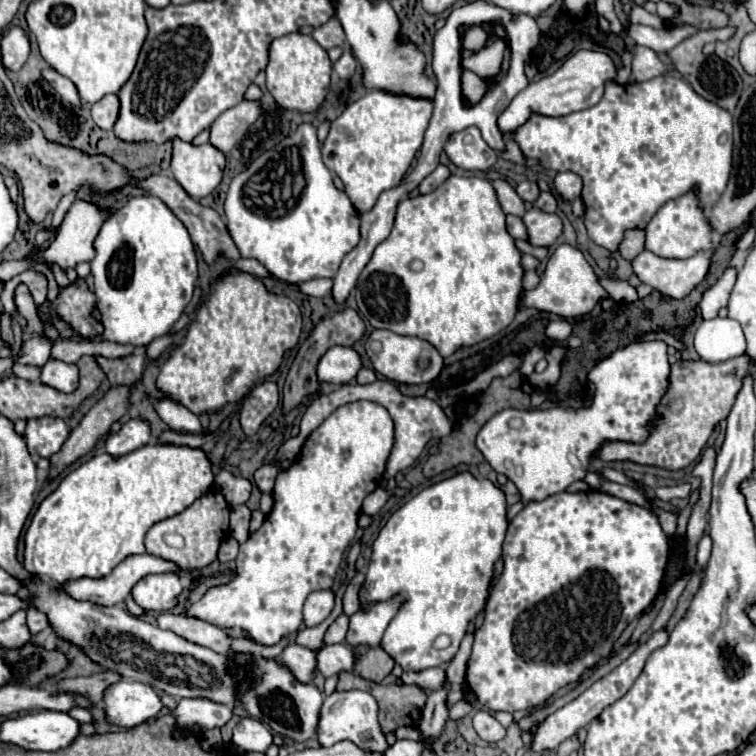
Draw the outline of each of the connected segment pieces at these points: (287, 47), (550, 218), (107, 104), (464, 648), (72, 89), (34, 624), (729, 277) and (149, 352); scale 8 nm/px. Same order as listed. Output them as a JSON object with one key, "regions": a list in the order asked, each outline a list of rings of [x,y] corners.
{"regions":[[[[288,33],[278,37],[268,47],[268,67],[266,67],[266,87],[280,107],[314,111],[322,105],[330,89],[332,63],[326,49],[322,49],[310,35]]],[[[534,207],[524,213],[522,221],[526,225],[528,243],[534,247],[550,247],[562,233],[562,221],[558,215],[546,215]]],[[[104,95],[100,101],[96,101],[90,111],[92,111],[92,119],[98,123],[98,127],[102,127],[104,131],[110,131],[114,127],[114,119],[118,119],[118,97],[116,95]]],[[[466,634],[459,650],[446,669],[448,680],[455,685],[461,685],[465,680],[467,662],[471,654],[474,634]]],[[[44,69],[44,71],[42,71],[42,77],[56,89],[56,93],[58,93],[64,101],[68,101],[68,103],[72,103],[72,105],[76,105],[76,107],[84,107],[80,95],[78,95],[78,91],[76,91],[76,85],[74,85],[68,77],[60,75],[60,73],[54,71],[54,69]]],[[[30,609],[30,611],[28,611],[28,629],[30,629],[30,633],[36,635],[36,633],[40,633],[44,627],[48,627],[46,615],[42,615],[40,611]]],[[[728,267],[724,271],[724,275],[718,279],[716,285],[712,285],[700,301],[700,313],[704,319],[716,319],[718,311],[722,307],[726,307],[728,297],[730,297],[730,287],[734,287],[734,279],[736,279],[736,269]]],[[[166,334],[164,337],[158,337],[158,339],[154,339],[150,345],[146,345],[146,357],[148,357],[148,361],[152,361],[152,359],[158,359],[160,355],[162,355],[162,351],[172,343],[174,334]]]]}

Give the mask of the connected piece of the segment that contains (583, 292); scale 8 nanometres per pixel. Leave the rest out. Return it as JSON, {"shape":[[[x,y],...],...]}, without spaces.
{"shape":[[[564,243],[564,245],[558,245],[556,251],[550,255],[546,271],[540,277],[540,283],[534,289],[522,293],[520,307],[548,311],[548,313],[556,313],[560,317],[582,317],[582,315],[590,313],[594,309],[594,305],[598,303],[598,299],[602,299],[604,295],[606,295],[606,291],[600,287],[598,277],[596,277],[594,269],[588,265],[588,261],[584,259],[582,251],[578,247]]]}

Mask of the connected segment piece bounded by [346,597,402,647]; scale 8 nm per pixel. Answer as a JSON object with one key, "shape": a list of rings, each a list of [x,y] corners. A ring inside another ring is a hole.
{"shape":[[[394,597],[390,603],[376,603],[370,611],[360,609],[350,617],[350,629],[346,635],[346,643],[356,645],[380,645],[382,633],[388,627],[394,611],[398,611],[402,597]]]}

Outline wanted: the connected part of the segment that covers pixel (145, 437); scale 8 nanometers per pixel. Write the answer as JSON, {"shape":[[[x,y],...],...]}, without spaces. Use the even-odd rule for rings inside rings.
{"shape":[[[130,419],[128,423],[122,425],[122,429],[118,433],[110,433],[106,437],[104,449],[110,457],[120,459],[130,451],[148,445],[150,441],[152,441],[152,437],[150,437],[148,423],[142,419]]]}

